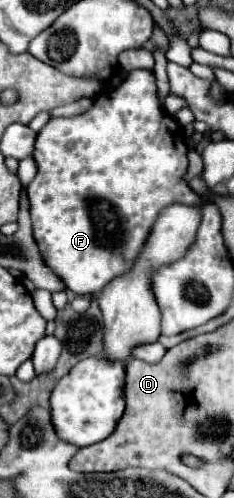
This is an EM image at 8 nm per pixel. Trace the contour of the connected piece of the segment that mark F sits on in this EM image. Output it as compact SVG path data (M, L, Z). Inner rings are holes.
M150 70L130 72L118 88L100 92L94 100L96 104L92 104L88 112L70 118L54 118L42 128L32 154L38 172L26 188L34 240L40 254L66 288L78 296L98 296L112 278L132 268L162 208L176 198L184 204L202 200L182 180L182 174L188 168L184 126L160 106L156 78Z

